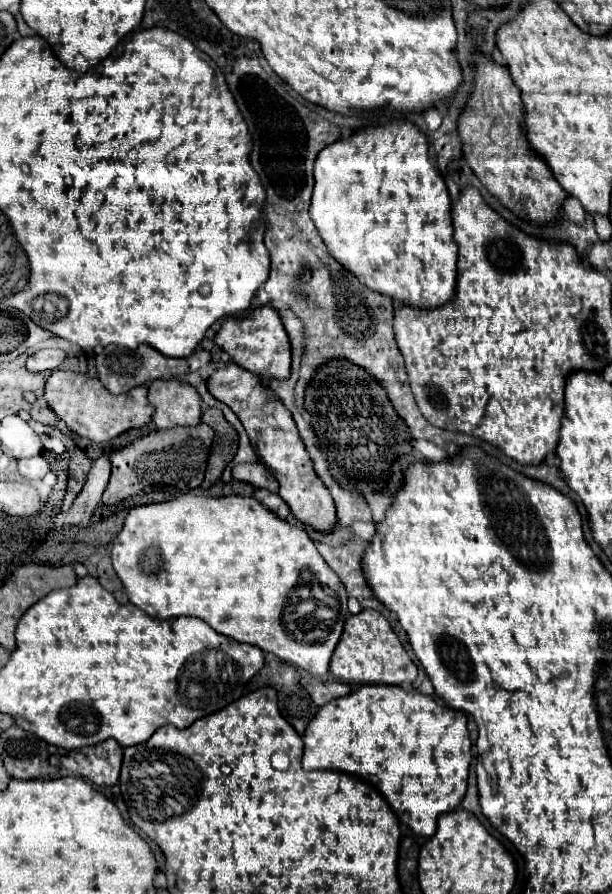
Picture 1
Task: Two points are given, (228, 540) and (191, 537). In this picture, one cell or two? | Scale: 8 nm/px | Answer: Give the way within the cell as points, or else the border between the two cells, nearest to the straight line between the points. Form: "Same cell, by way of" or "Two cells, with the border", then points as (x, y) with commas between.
Same cell, by way of (227, 530)

